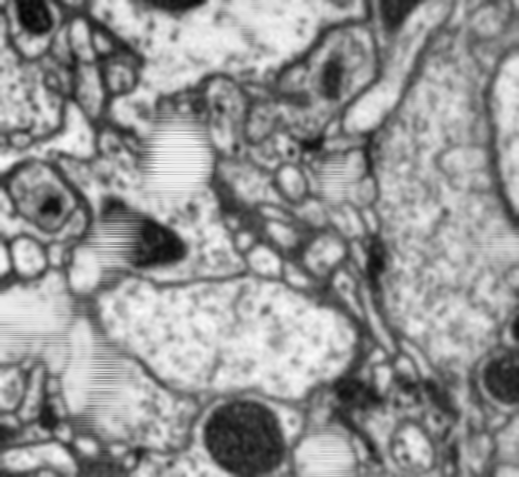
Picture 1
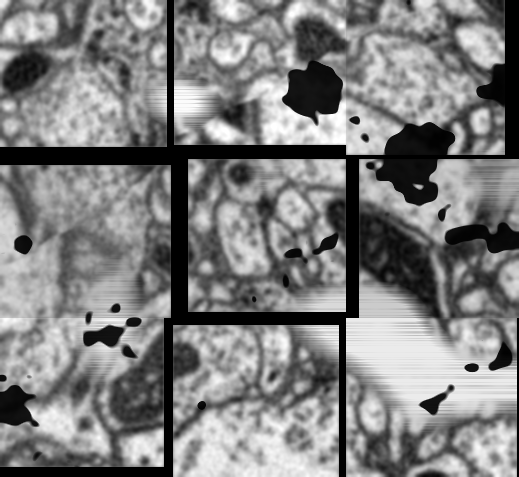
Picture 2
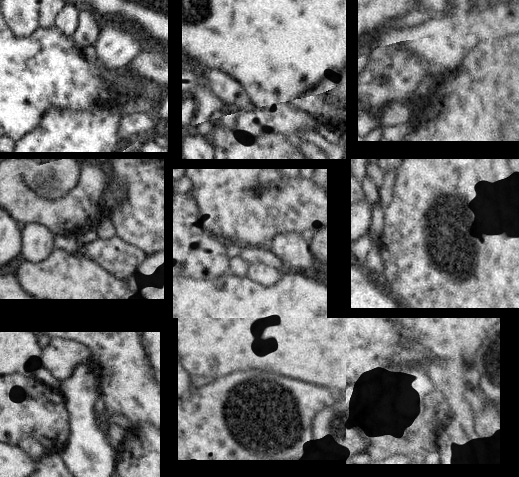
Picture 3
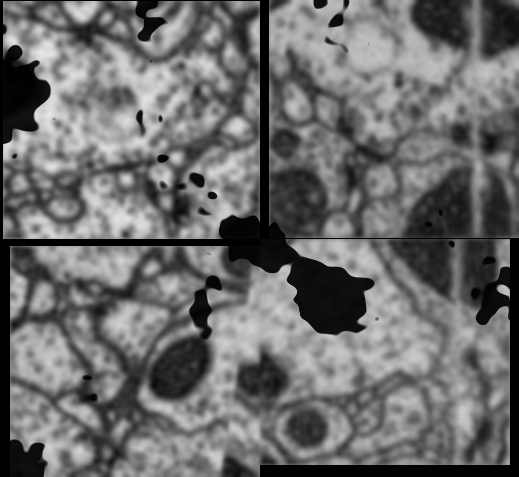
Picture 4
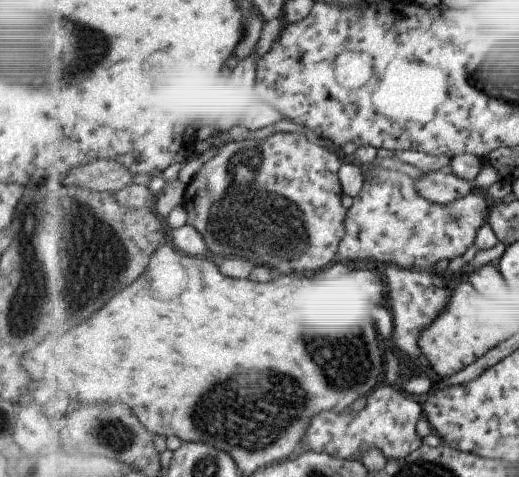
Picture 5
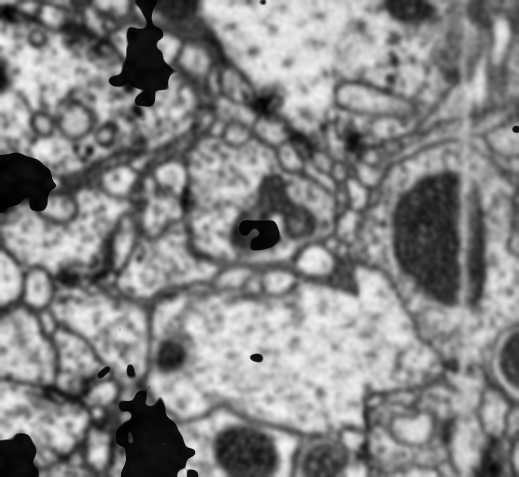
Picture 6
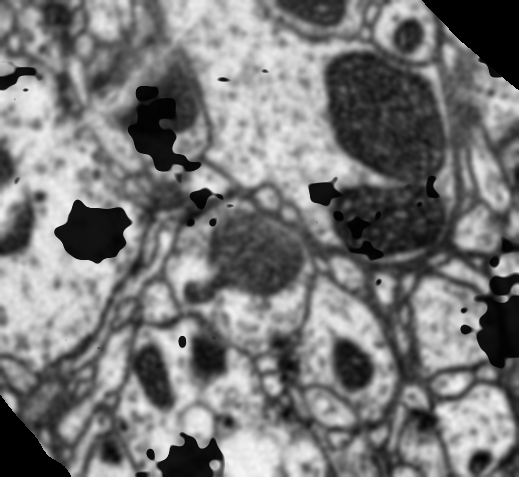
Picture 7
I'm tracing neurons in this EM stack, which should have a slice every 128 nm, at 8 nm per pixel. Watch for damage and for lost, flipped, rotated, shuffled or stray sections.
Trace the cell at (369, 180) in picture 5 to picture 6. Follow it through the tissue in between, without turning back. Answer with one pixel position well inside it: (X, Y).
(80, 248)

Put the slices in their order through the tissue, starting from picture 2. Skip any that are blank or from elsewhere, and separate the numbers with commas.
2, 1, 3, 6, 4, 5, 7

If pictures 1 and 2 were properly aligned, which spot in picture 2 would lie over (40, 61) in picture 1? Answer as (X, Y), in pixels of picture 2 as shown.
(433, 461)

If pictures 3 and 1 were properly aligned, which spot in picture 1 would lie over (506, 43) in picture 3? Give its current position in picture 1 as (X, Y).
(481, 66)

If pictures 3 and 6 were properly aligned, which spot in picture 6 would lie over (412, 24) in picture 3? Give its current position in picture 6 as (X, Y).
(414, 22)

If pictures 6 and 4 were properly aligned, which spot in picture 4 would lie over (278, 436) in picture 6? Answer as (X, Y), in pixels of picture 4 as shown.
(270, 390)

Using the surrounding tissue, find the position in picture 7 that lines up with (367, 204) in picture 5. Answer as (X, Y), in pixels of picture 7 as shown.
(305, 343)

